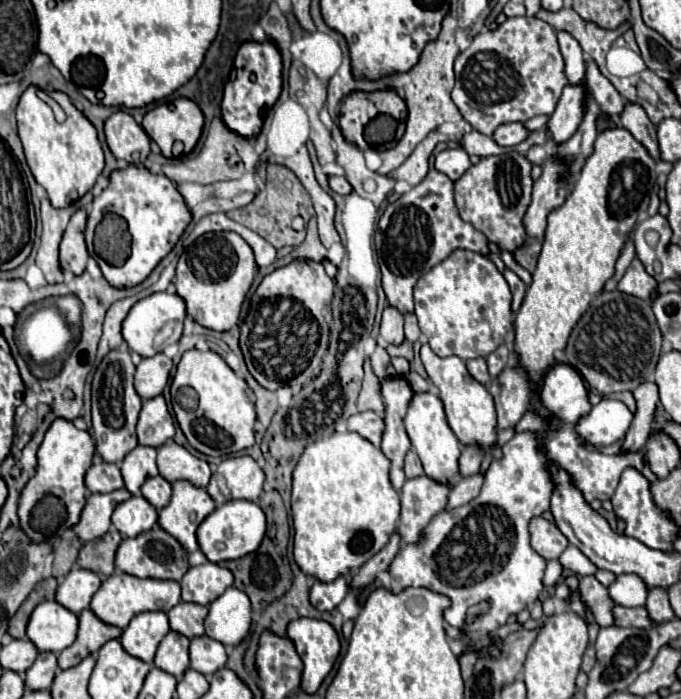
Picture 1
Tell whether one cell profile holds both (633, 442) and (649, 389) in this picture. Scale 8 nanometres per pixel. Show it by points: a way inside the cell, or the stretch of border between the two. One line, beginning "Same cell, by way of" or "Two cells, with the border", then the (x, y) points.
Same cell, by way of (630, 440)

